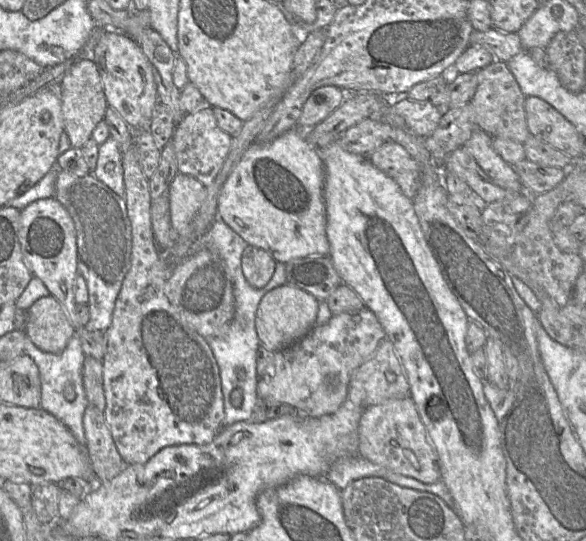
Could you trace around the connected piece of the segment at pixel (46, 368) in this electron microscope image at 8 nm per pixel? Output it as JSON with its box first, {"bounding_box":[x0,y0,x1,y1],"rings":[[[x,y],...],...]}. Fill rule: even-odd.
{"bounding_box":[24,330,88,445],"rings":[[[75,330],[75,334],[70,338],[67,346],[61,353],[49,353],[49,352],[42,351],[29,338],[27,338],[25,340],[24,354],[29,355],[36,363],[39,369],[40,381],[41,381],[40,407],[45,411],[47,411],[48,413],[52,414],[54,417],[56,417],[61,423],[63,423],[73,434],[73,436],[78,441],[78,443],[80,443],[81,445],[86,445],[86,435],[84,431],[83,417],[84,417],[85,409],[88,405],[88,400],[86,398],[86,393],[84,390],[84,384],[82,379],[82,369],[83,369],[85,354],[83,352],[80,339],[76,334],[76,330]],[[67,384],[72,384],[75,391],[75,398],[72,401],[68,401],[67,399],[64,398],[63,395],[63,388]]]}

